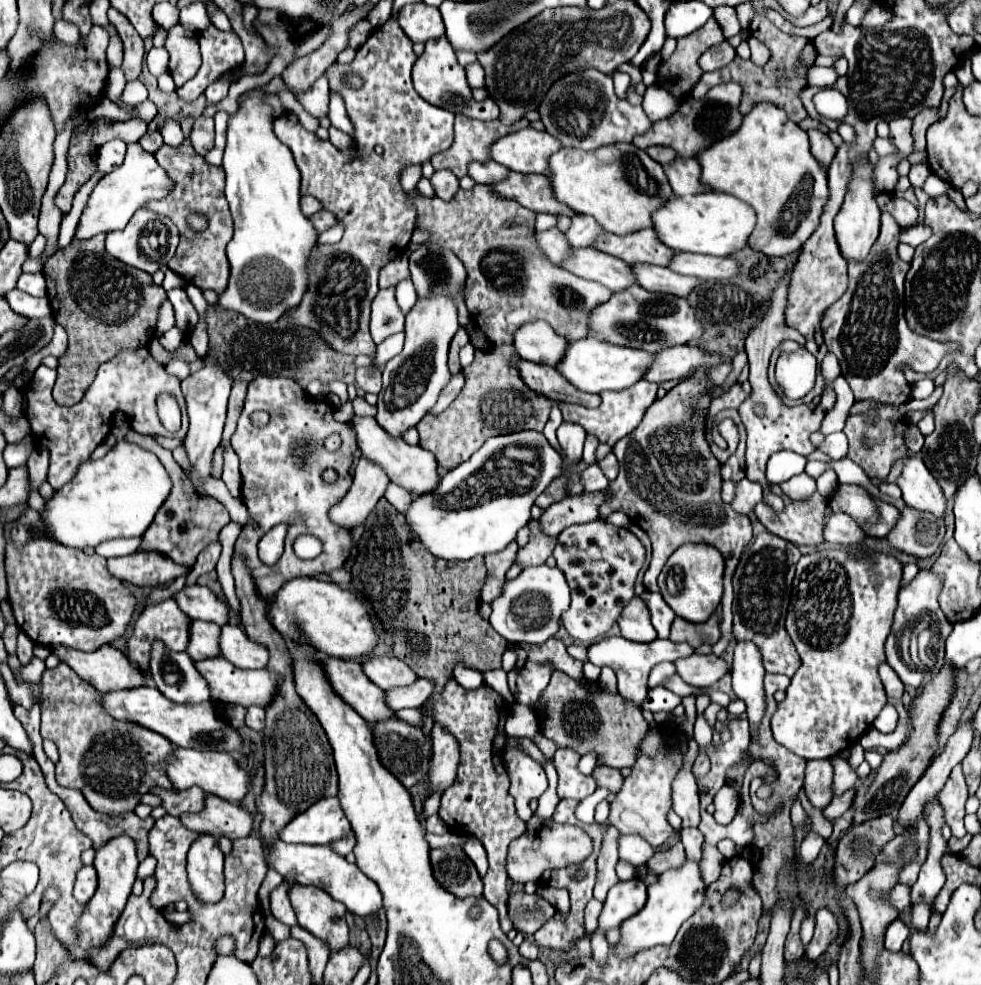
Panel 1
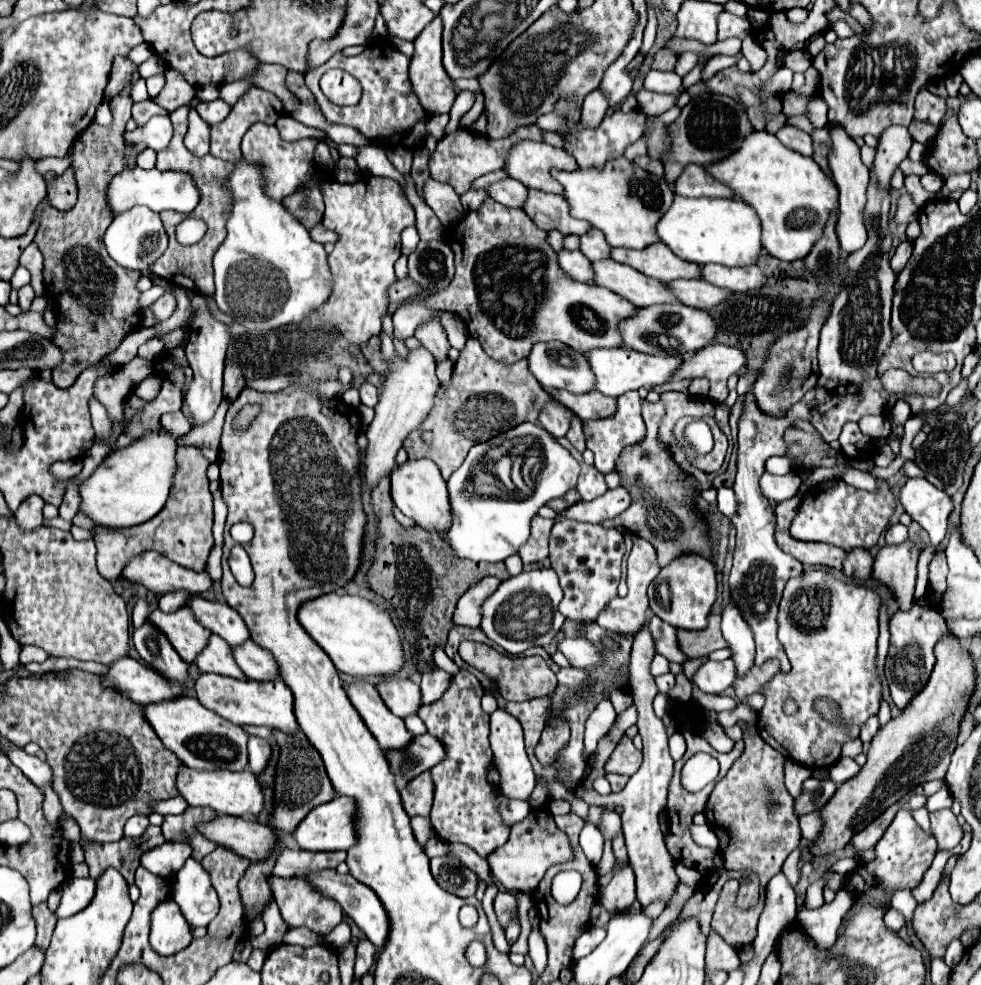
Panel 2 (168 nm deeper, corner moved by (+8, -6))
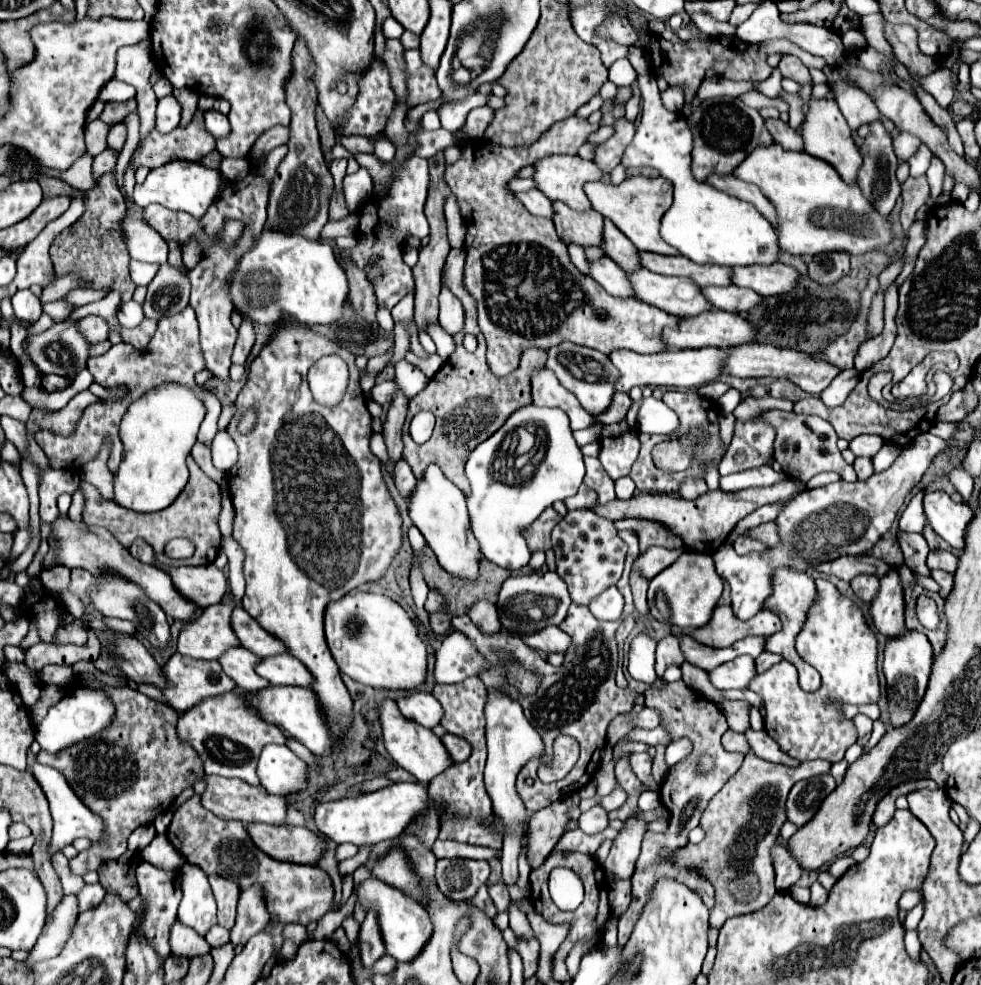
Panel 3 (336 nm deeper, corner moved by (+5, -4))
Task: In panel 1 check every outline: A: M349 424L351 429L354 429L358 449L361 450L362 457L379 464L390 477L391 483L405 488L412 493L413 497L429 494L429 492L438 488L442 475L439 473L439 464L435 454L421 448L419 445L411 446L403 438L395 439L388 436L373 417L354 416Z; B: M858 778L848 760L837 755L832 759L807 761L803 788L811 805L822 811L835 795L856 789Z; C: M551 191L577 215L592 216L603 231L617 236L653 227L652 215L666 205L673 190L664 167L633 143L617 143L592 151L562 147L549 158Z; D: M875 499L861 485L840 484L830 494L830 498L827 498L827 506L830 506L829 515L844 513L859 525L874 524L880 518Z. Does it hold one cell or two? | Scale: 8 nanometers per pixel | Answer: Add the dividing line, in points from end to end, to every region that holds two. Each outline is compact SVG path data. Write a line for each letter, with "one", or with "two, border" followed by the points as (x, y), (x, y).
A: one
B: two, border (830, 759), (833, 772), (832, 791), (835, 794)
C: one
D: one

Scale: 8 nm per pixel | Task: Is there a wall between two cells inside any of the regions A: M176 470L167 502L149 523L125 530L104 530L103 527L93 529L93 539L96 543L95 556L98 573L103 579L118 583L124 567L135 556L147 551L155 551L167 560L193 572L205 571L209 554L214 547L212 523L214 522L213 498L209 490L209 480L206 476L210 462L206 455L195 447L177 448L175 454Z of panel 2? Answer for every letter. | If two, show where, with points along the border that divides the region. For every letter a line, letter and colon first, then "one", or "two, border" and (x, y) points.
A: one

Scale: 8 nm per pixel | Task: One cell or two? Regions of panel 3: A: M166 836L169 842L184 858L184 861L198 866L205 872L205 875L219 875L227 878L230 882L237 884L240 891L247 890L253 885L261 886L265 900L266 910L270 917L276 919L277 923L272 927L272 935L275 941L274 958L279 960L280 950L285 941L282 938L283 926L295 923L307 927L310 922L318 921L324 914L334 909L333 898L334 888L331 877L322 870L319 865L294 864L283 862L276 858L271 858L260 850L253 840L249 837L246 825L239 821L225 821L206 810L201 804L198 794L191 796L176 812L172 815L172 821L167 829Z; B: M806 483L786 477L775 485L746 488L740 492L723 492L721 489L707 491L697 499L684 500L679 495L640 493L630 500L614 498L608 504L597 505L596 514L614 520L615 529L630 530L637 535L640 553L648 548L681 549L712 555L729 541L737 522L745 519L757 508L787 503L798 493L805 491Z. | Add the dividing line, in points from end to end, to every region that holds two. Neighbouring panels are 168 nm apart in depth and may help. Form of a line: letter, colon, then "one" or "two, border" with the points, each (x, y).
A: one
B: two, border (614, 521), (624, 518), (656, 521), (674, 533), (680, 539), (683, 546)

